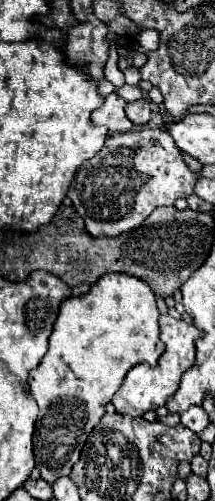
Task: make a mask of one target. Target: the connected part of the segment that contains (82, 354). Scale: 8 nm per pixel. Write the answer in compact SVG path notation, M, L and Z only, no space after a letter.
M104 274L86 294L60 304L48 352L28 380L40 408L34 456L44 480L52 482L70 474L90 430L104 416L104 406L118 392L126 372L142 362L158 362L164 352L158 316L156 294L150 286L126 274Z

